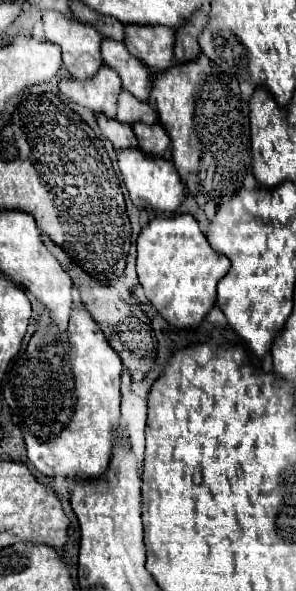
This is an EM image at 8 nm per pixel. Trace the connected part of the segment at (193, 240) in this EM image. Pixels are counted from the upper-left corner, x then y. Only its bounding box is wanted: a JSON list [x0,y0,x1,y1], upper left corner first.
[137,215,229,327]

